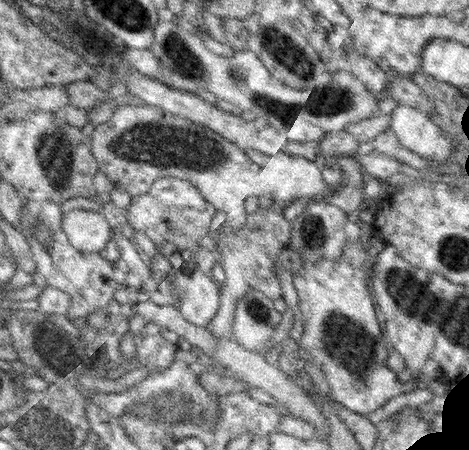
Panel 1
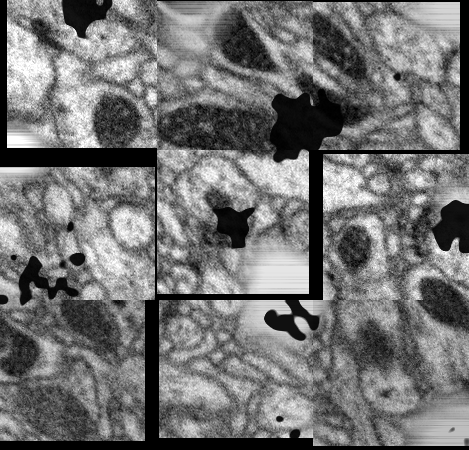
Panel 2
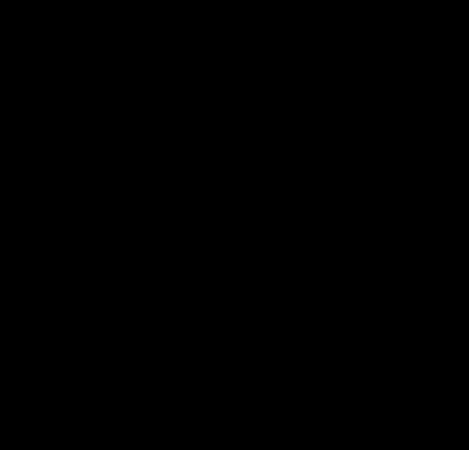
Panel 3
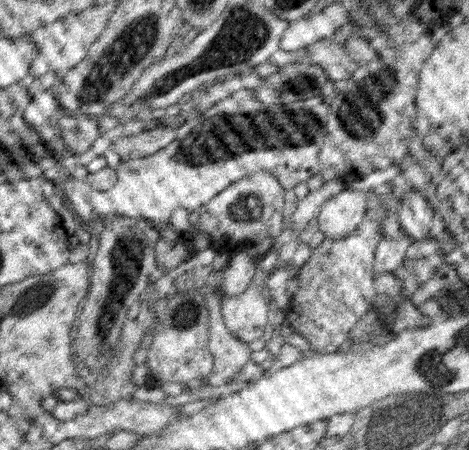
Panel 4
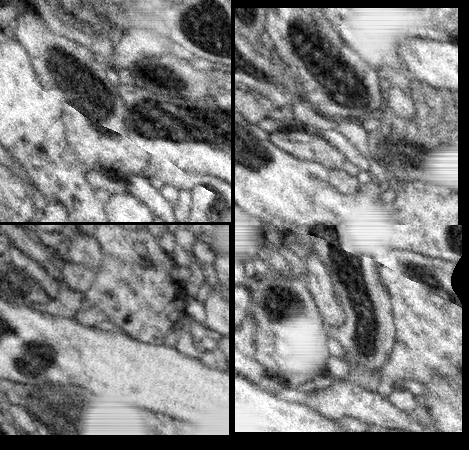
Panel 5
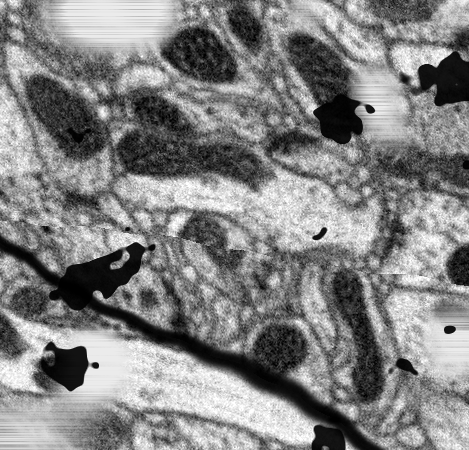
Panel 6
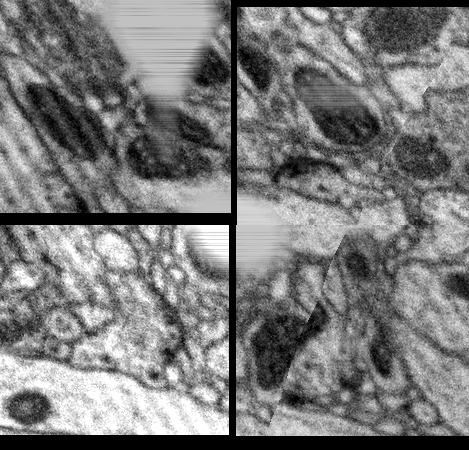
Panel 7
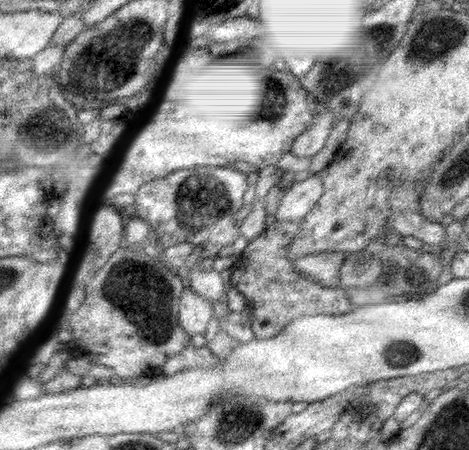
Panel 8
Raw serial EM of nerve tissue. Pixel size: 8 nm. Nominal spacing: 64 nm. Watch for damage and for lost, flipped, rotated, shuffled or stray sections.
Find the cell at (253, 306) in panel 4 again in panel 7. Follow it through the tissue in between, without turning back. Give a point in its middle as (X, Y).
(222, 358)

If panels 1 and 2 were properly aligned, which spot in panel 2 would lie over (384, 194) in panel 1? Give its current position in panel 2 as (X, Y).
(430, 206)

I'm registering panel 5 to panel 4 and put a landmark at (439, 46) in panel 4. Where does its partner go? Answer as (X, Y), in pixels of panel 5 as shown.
(15, 38)

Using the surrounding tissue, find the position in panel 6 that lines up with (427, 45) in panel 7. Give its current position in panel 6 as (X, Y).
(422, 22)

